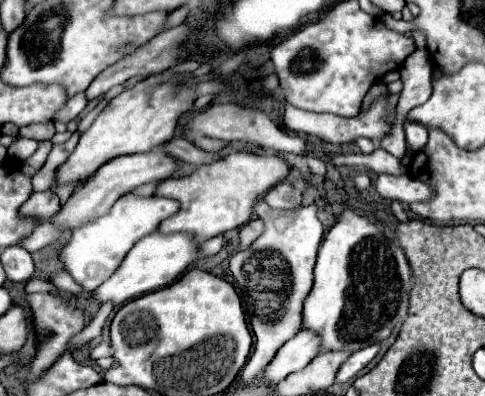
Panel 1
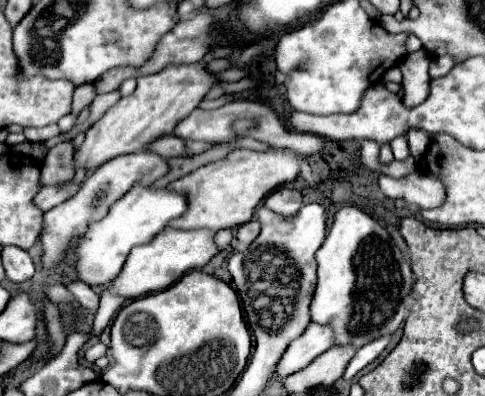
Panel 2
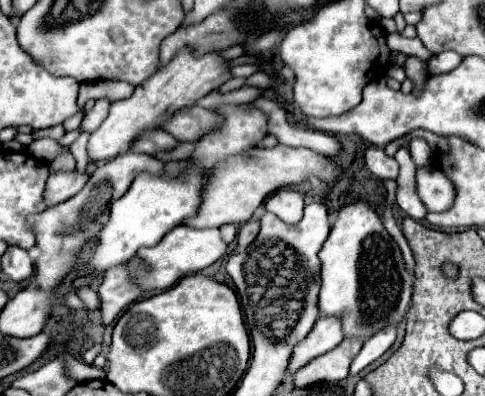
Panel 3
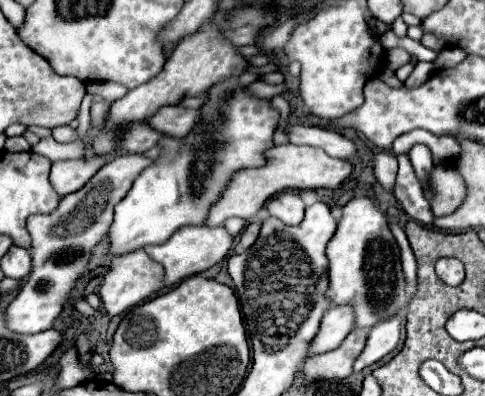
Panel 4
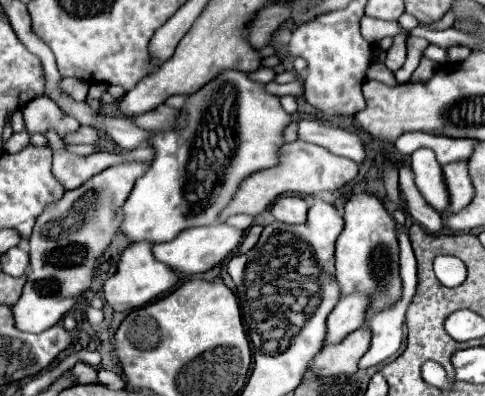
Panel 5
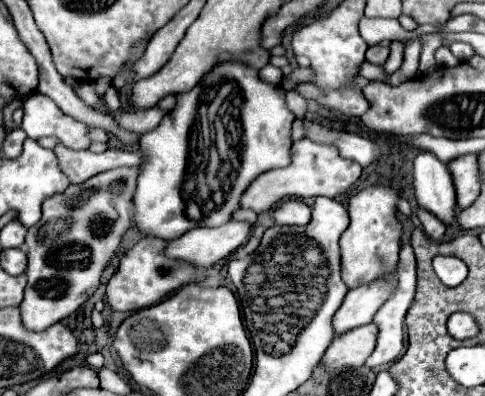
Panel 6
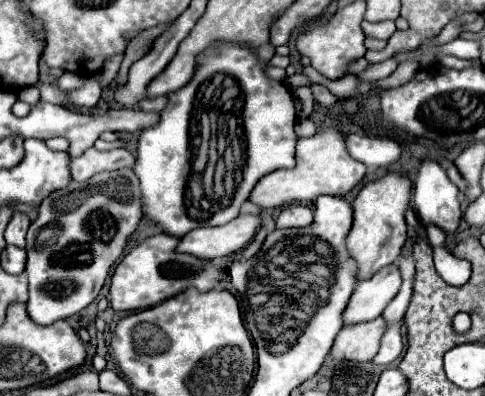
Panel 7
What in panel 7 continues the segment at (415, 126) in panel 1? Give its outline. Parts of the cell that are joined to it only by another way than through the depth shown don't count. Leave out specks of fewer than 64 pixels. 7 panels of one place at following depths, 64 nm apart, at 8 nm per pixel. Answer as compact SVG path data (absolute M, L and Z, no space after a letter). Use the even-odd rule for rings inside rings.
M424 158L420 162L414 182L414 208L424 226L436 224L444 232L454 232L462 218L458 194L460 190L436 160Z

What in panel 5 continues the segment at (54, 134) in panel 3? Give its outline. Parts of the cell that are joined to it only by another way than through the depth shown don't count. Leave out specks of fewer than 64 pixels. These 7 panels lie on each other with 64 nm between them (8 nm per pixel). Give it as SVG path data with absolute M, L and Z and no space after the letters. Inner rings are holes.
M80 126L78 132L70 132L66 136L62 136L64 144L96 144L98 140L98 132L90 126Z

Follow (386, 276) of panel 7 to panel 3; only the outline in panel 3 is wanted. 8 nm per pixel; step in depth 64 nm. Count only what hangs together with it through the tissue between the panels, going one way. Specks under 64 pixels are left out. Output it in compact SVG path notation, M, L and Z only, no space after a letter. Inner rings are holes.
M330 316L318 318L310 334L294 346L292 356L288 360L288 374L294 374L304 364L308 364L308 360L314 360L316 356L326 354L328 350L336 348L340 342L342 342L340 320L332 320Z

